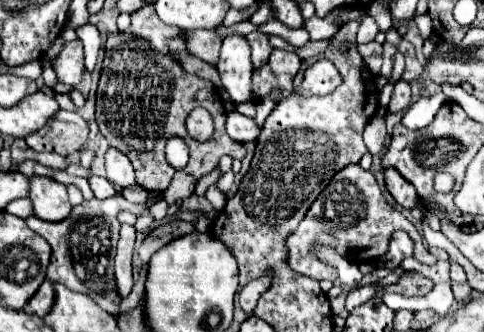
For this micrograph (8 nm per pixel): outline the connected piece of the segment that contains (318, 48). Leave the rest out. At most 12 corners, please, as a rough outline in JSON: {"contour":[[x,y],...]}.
{"contour":[[328,40],[308,42],[298,50],[302,60],[326,50]]}

